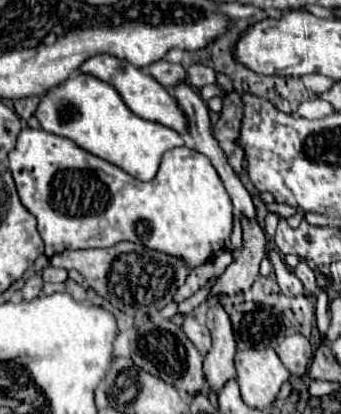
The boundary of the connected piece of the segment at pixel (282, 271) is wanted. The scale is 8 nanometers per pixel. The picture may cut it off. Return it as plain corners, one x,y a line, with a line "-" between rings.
270,251
270,261
274,265
274,273
278,277
278,285
280,285
282,293
288,295
288,297
304,295
304,287
302,287
300,279
282,263
282,259
280,259
280,255
276,251

